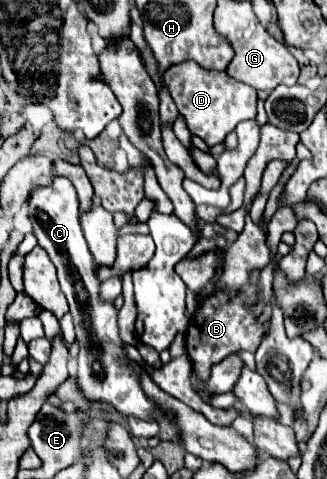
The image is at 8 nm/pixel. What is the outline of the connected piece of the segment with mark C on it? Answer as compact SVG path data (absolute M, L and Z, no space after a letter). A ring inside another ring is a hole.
M54 176L52 184L36 186L28 198L28 216L38 238L38 246L42 246L58 270L60 286L68 298L70 312L74 316L76 338L80 342L78 354L78 384L80 390L92 400L104 400L112 404L124 416L138 416L138 418L156 418L160 424L160 438L178 442L178 428L170 422L168 416L160 412L160 408L146 398L142 392L136 376L122 366L126 354L122 352L122 340L118 336L116 324L116 310L112 302L98 300L98 286L96 280L96 264L88 250L88 244L82 236L82 228L78 222L78 196L72 184L64 178Z

